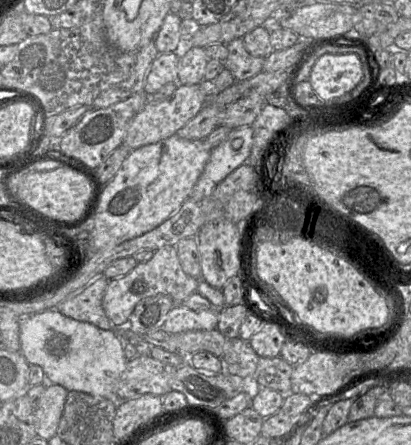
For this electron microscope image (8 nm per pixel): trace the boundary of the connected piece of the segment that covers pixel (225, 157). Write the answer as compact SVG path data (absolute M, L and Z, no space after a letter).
M252 126L238 127L211 150L205 169L194 186L191 198L203 199L210 196L214 188L230 173L248 162L253 144Z

